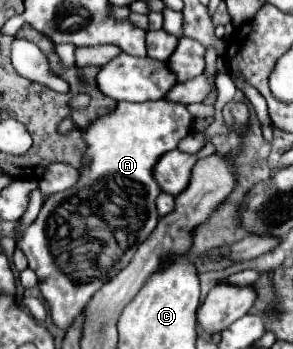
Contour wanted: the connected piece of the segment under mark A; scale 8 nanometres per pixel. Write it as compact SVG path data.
M120 101L116 111L96 119L84 133L88 151L84 155L84 167L80 169L80 183L64 193L50 195L38 215L38 219L16 239L16 247L28 257L30 269L38 275L38 287L48 301L50 315L60 329L68 329L74 317L86 307L92 295L122 271L138 245L154 231L160 215L156 211L156 197L162 193L152 169L158 159L178 147L186 137L186 105L172 101L146 101L128 103Z

